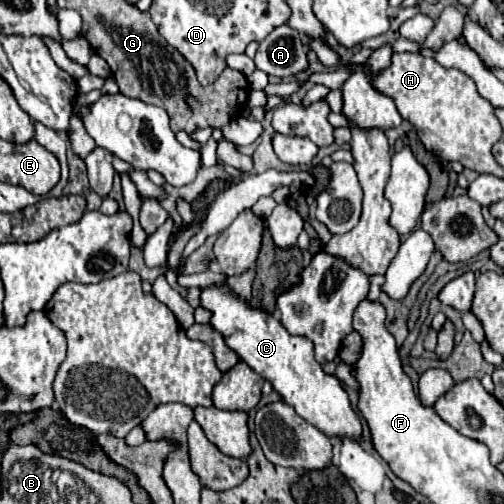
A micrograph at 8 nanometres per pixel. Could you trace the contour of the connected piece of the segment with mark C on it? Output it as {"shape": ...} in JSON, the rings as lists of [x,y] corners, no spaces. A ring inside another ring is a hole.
{"shape":[[[228,284],[204,288],[200,300],[202,306],[212,312],[212,328],[224,336],[226,344],[236,354],[240,354],[240,358],[252,370],[256,370],[264,380],[272,384],[272,388],[282,396],[286,404],[296,410],[296,414],[300,414],[308,424],[316,426],[330,438],[362,438],[362,424],[358,414],[350,408],[346,390],[336,376],[326,374],[316,362],[314,346],[308,338],[292,336],[276,316],[258,308],[250,308],[244,300],[232,294]]]}

